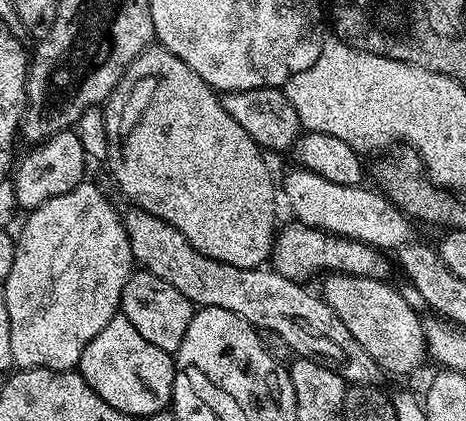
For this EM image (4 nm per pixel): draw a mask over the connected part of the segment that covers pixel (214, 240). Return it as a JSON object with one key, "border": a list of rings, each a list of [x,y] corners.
{"border":[[[149,46],[144,49],[138,58],[124,71],[124,77],[118,82],[118,86],[112,91],[103,105],[104,117],[106,118],[106,138],[108,139],[108,159],[106,167],[112,171],[112,176],[116,179],[116,184],[120,187],[120,192],[129,200],[128,204],[148,212],[150,215],[164,220],[170,226],[176,227],[188,240],[194,250],[202,255],[216,259],[218,262],[228,263],[230,266],[238,268],[259,269],[261,265],[269,259],[272,251],[272,242],[278,231],[276,224],[276,196],[278,200],[278,184],[272,181],[272,172],[268,169],[268,164],[264,161],[265,153],[259,144],[226,114],[222,106],[220,96],[216,89],[211,88],[182,58],[178,58],[169,48],[163,46]]]}

